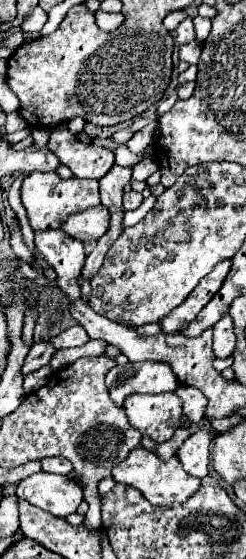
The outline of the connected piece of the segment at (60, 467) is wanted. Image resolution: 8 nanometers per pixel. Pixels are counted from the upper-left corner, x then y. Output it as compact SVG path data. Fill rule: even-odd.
M53 456L53 458L43 458L43 460L41 460L41 464L43 464L43 472L63 474L63 476L67 476L67 474L73 470L71 462L69 462L69 460L65 460L65 458L59 458L59 456Z

